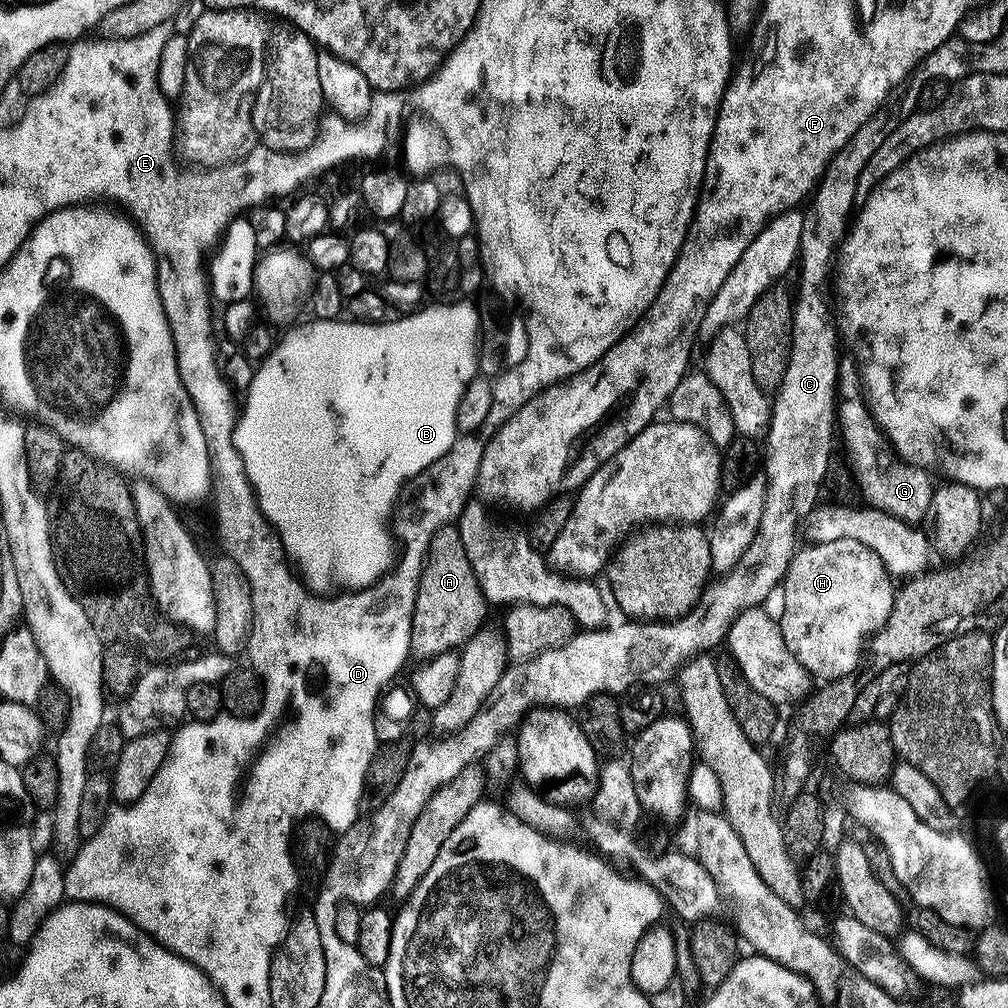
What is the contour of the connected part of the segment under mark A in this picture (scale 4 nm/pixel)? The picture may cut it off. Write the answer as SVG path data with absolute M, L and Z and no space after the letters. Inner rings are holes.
M459 527L438 529L426 544L426 555L412 619L412 656L431 662L437 656L455 653L460 644L472 640L487 618L490 605L467 557ZM428 604L432 604L432 608L428 608ZM436 604L440 604L440 608L436 608Z

